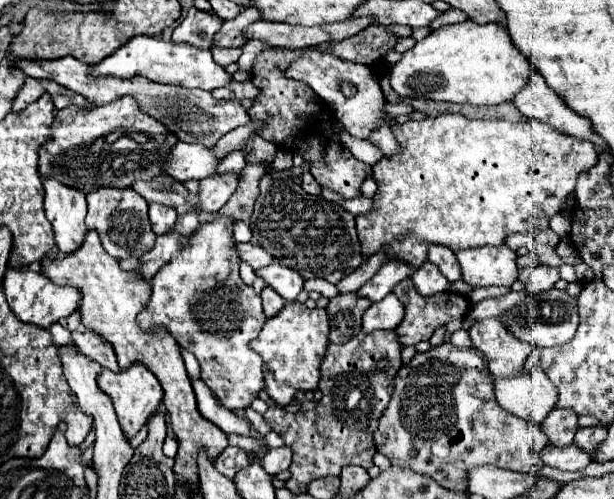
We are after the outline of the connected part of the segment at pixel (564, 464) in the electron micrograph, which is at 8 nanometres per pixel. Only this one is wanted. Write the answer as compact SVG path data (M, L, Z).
M547 445L541 451L541 461L561 471L581 471L591 463L591 457L585 451L577 449L575 445L569 445L567 449L557 449L553 445Z

